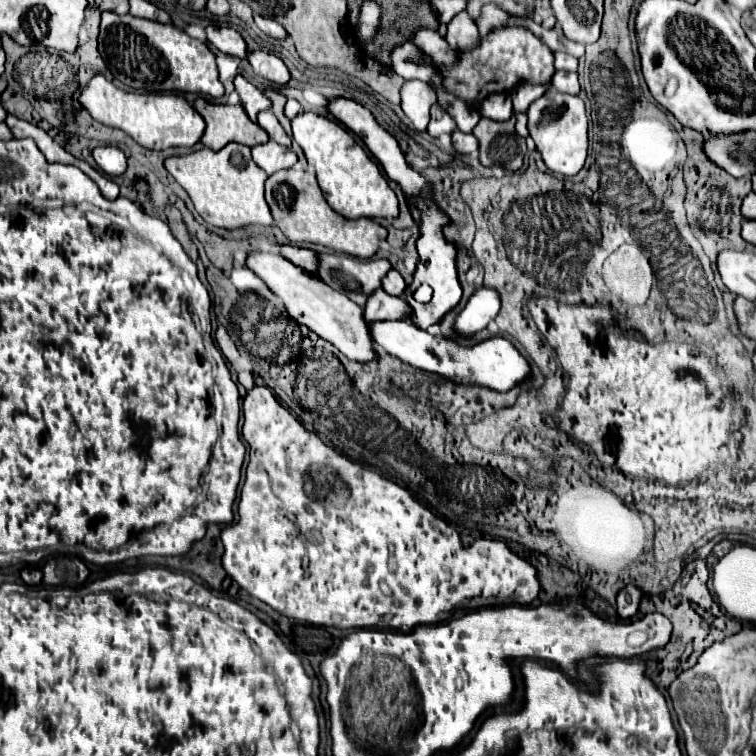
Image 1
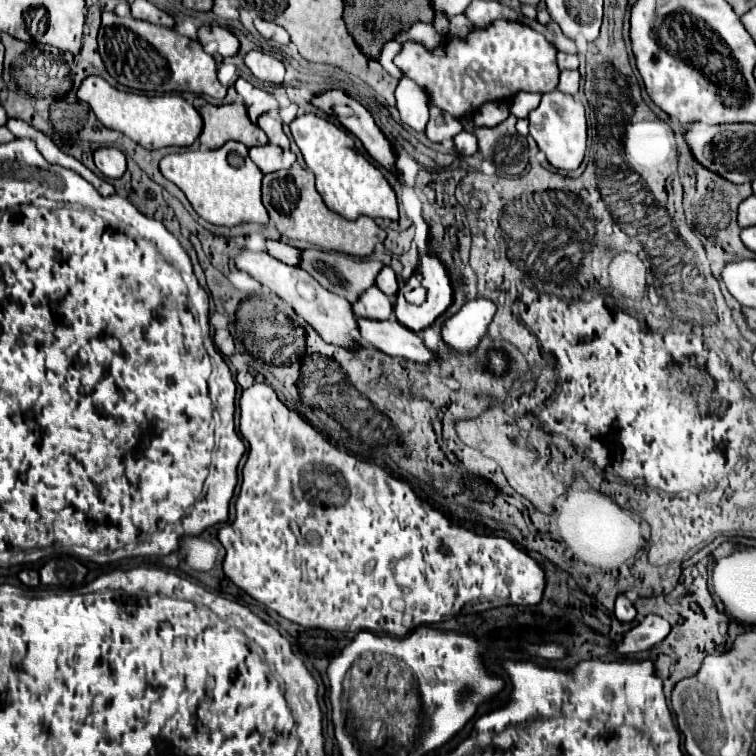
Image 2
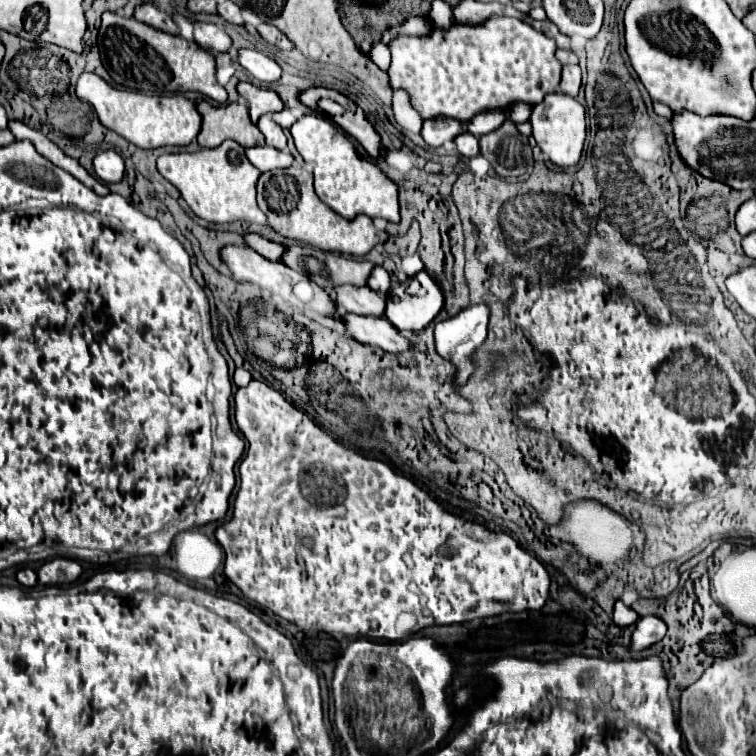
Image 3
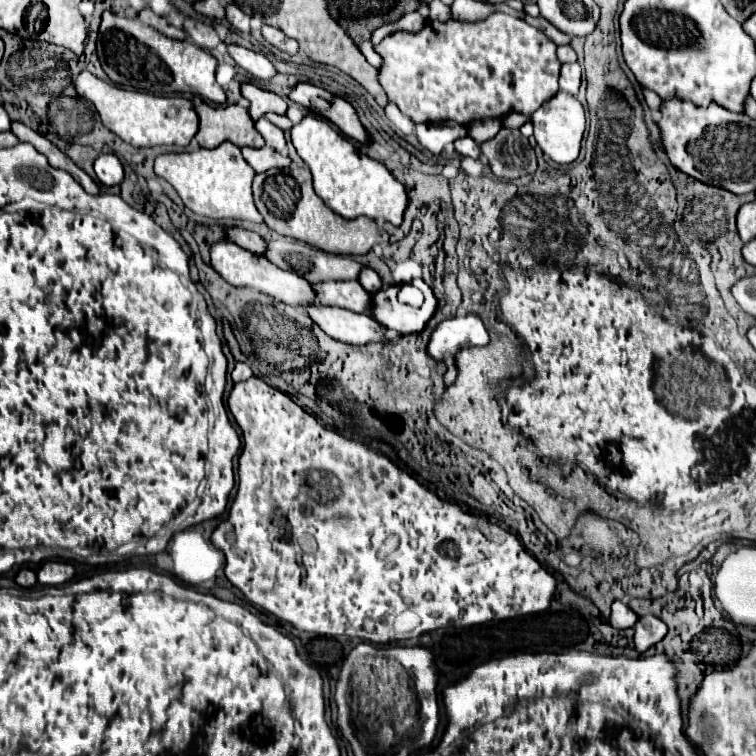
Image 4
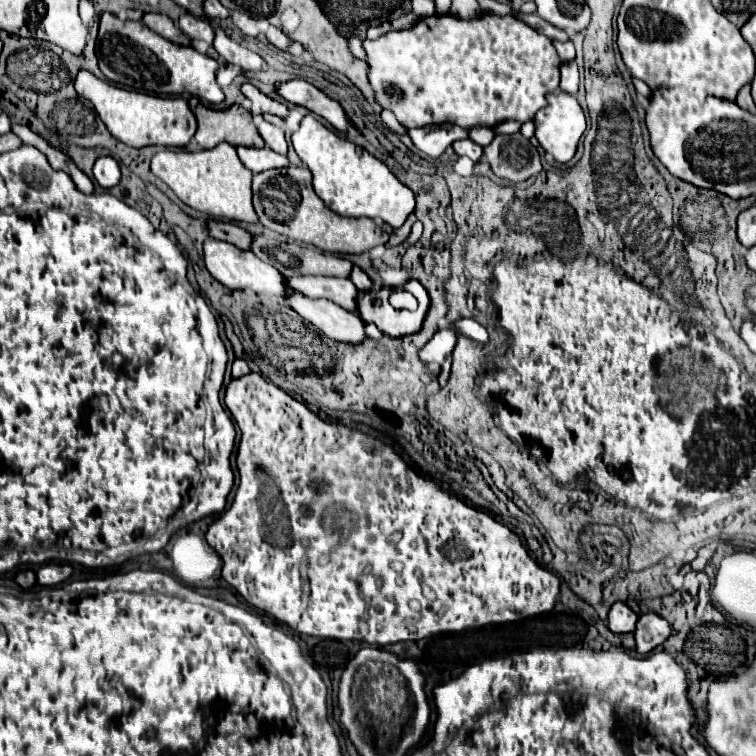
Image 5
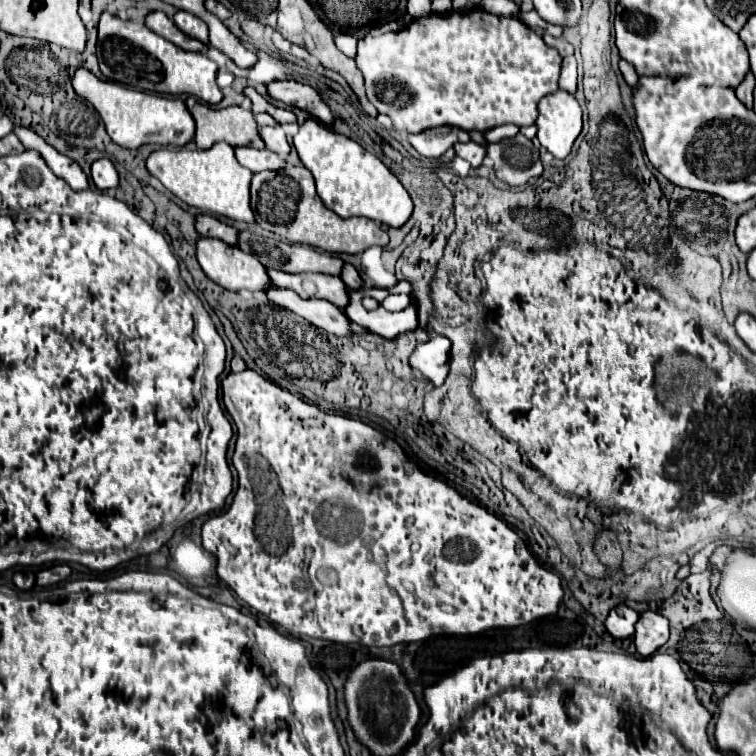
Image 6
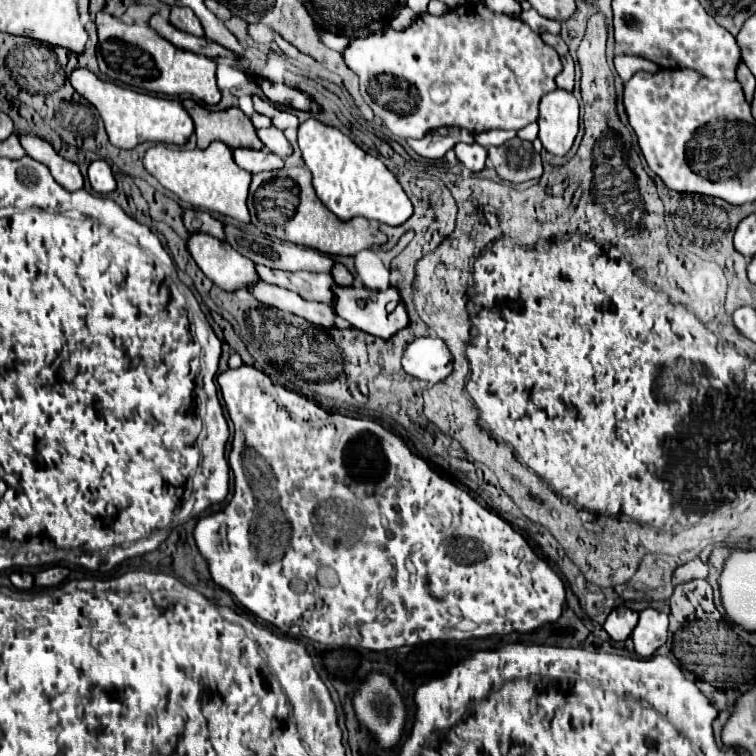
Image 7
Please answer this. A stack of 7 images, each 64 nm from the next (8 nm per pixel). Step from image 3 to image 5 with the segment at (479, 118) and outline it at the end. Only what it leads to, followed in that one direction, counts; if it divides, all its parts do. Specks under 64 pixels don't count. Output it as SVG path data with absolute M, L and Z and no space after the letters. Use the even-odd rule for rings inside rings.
M472 126L468 130L468 134L480 146L486 146L490 140L494 140L494 128L490 128L490 126Z

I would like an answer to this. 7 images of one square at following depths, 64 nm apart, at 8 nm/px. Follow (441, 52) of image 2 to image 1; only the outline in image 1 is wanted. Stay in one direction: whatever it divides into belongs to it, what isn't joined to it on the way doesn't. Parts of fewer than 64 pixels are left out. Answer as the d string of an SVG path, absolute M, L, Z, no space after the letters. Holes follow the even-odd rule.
M498 28L480 40L480 46L460 54L460 62L452 68L438 66L444 86L470 106L478 106L492 92L510 92L518 82L550 82L554 74L554 56L550 48L524 28Z

